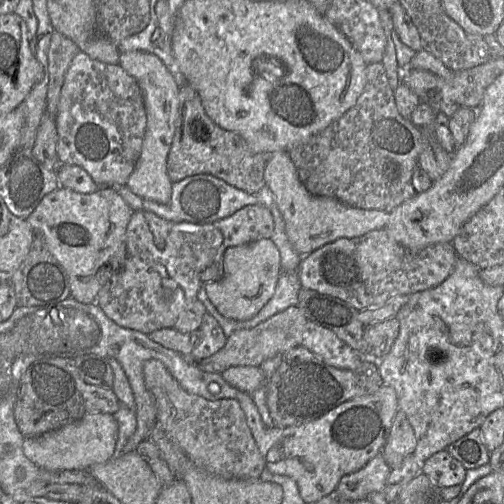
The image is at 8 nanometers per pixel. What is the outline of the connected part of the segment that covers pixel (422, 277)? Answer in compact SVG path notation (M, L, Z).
M381 228L358 237L339 238L302 256L298 274L303 288L339 298L360 311L383 305L393 297L437 287L450 276L458 258L450 242L410 249L398 243L386 229Z

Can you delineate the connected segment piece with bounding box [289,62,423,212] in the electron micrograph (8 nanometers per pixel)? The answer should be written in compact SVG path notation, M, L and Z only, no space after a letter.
M381 62L368 64L366 77L367 83L355 105L309 140L289 150L289 155L311 194L334 197L362 209L391 212L417 193L412 176L423 150L423 133L399 114Z

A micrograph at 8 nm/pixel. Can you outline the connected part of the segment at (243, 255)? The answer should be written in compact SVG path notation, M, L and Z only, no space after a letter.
M261 239L240 246L229 247L224 254L224 276L221 280L204 283L207 296L218 312L226 318L245 321L256 316L275 292L282 273L280 252L270 239Z

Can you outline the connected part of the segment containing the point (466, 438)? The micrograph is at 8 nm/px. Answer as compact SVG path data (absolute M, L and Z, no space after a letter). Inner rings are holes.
M480 427L454 441L446 449L466 470L489 463L490 452L483 443Z

